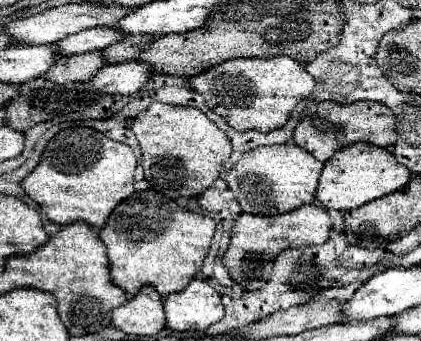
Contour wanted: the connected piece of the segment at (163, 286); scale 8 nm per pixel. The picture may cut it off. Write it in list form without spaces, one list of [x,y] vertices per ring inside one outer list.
[[[147,191],[119,203],[99,237],[107,247],[111,279],[117,287],[133,297],[143,285],[153,285],[165,297],[183,291],[197,277],[209,253],[213,233],[215,221],[211,217],[181,209],[165,195]]]

